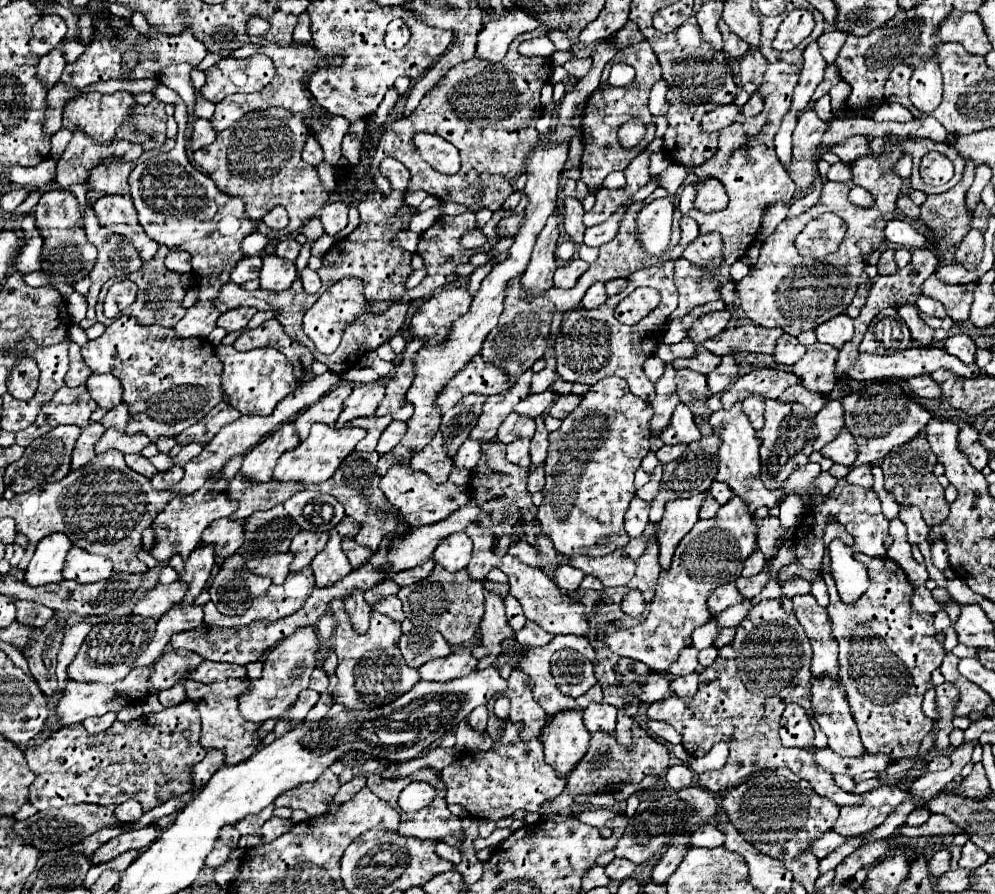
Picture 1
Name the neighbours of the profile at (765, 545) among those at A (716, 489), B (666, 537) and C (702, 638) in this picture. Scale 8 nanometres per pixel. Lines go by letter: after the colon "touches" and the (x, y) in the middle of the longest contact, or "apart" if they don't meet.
A: apart
B: apart
C: apart

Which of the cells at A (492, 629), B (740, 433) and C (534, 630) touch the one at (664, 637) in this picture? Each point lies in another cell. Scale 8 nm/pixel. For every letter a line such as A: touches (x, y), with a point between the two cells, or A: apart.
A: apart
B: touches (745, 503)
C: apart

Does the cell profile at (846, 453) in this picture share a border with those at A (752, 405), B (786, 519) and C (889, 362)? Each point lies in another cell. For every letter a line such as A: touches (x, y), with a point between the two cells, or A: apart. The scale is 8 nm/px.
A: apart
B: apart
C: apart

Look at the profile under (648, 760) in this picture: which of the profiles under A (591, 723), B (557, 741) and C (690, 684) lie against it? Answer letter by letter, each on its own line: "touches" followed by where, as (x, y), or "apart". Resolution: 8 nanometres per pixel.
A: touches (603, 731)
B: touches (583, 756)
C: apart

